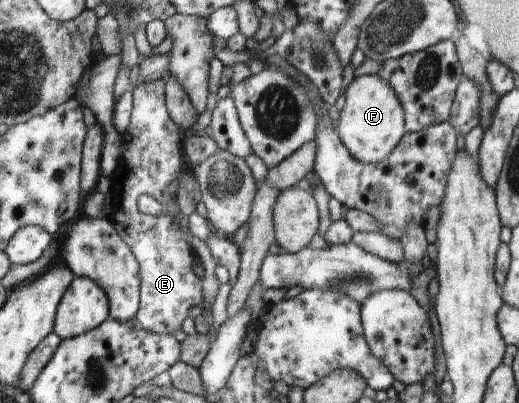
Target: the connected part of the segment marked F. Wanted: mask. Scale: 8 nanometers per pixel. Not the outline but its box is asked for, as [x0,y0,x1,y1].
[336,74,406,164]

